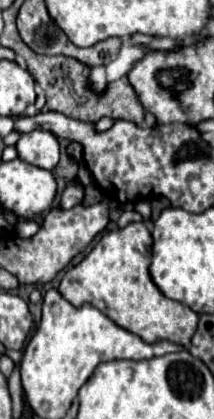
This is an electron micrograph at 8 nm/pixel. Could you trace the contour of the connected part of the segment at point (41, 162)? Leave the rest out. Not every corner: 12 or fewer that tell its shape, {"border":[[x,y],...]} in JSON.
{"border":[[50,131],[22,135],[16,149],[22,161],[54,171],[60,145]]}

